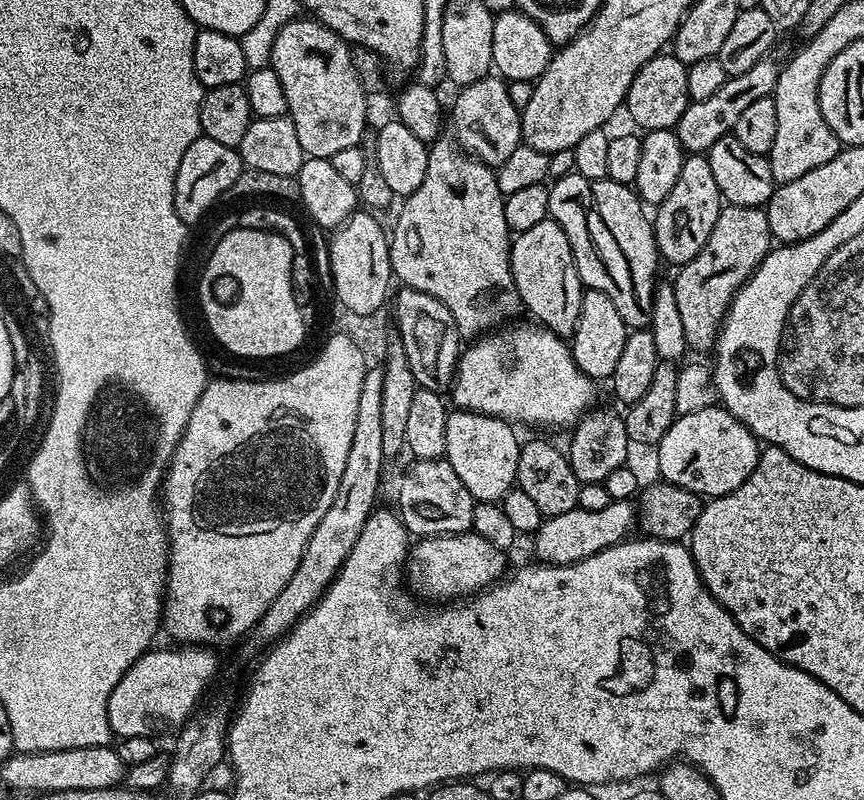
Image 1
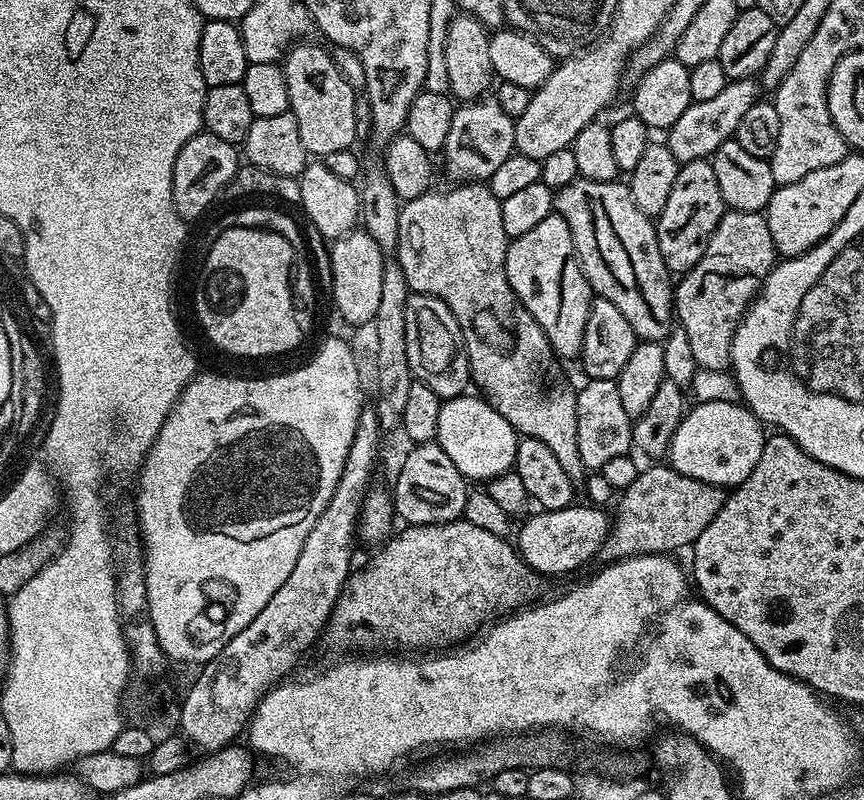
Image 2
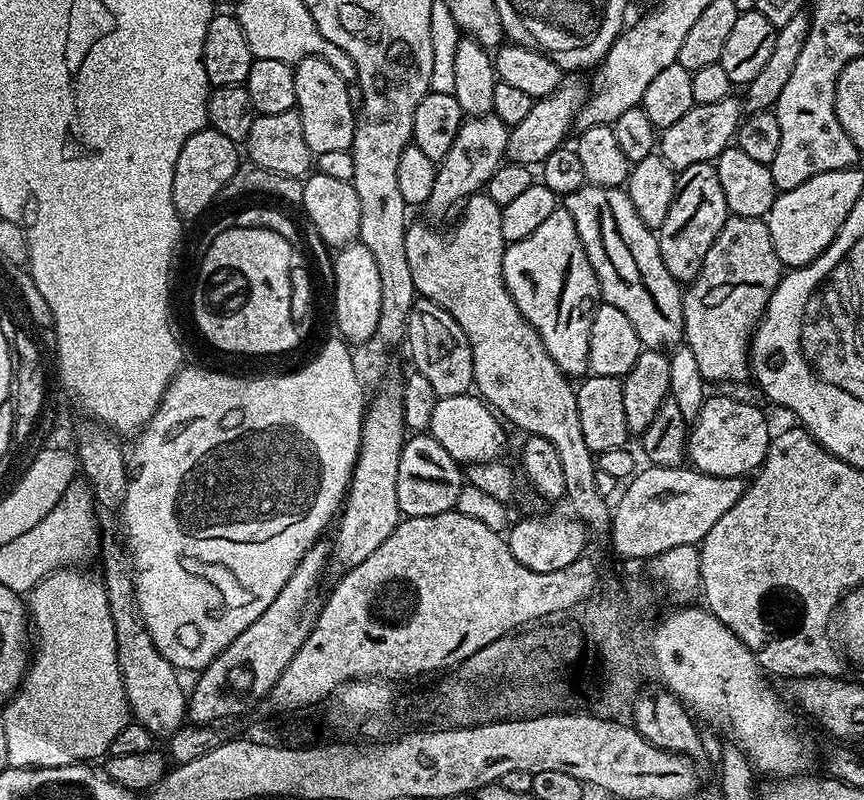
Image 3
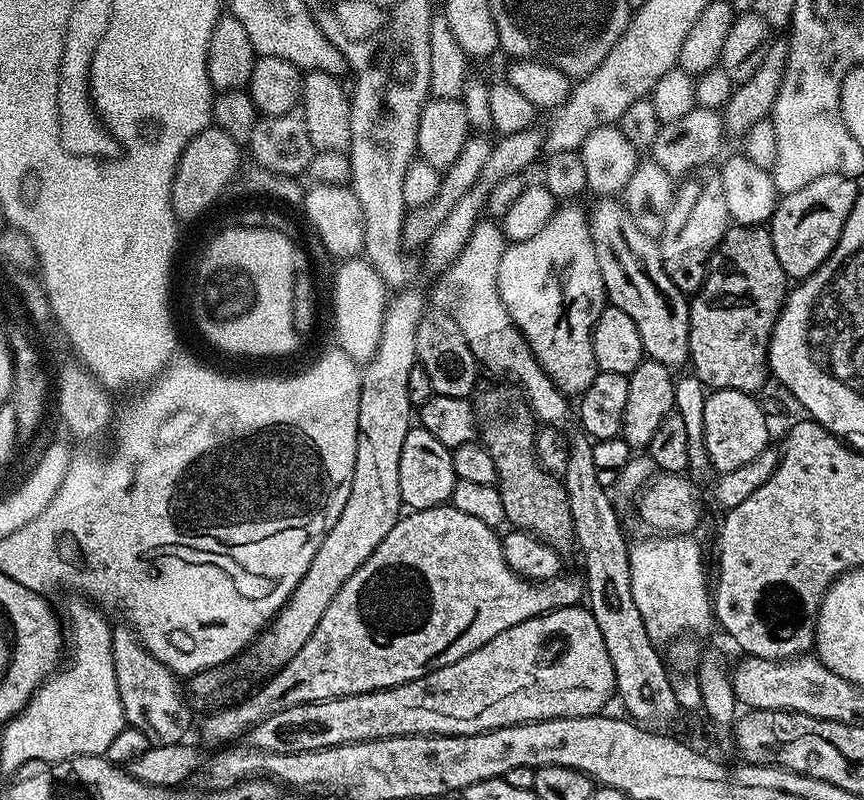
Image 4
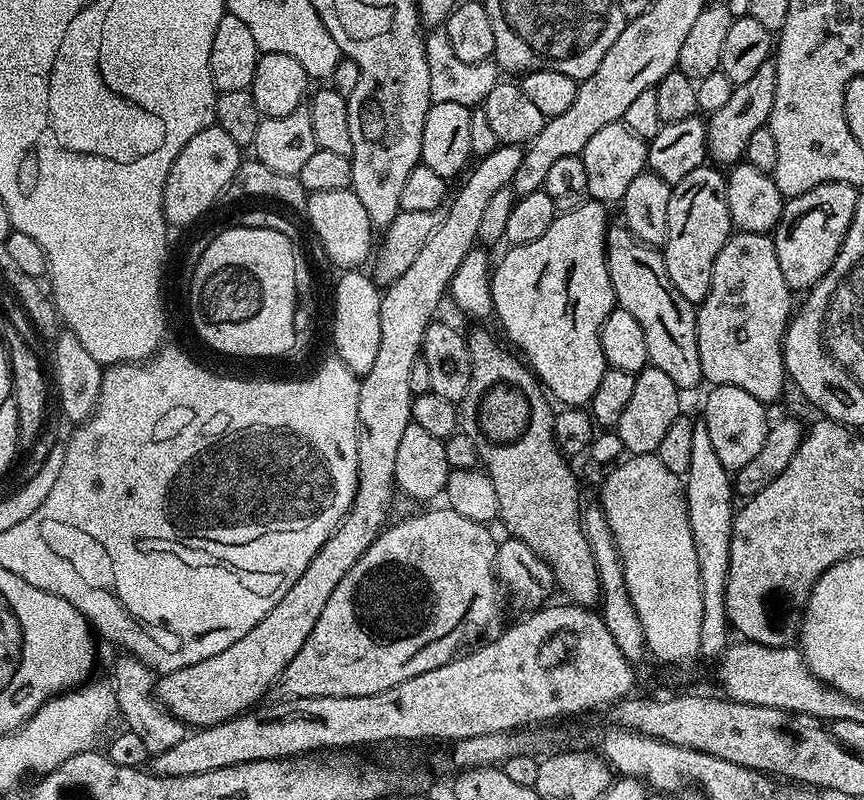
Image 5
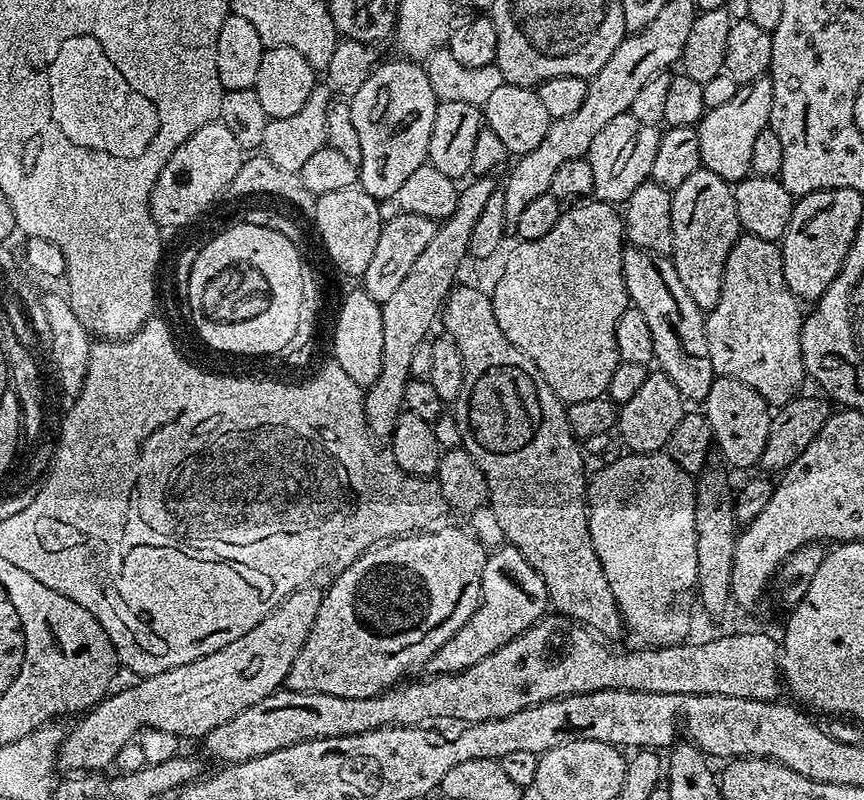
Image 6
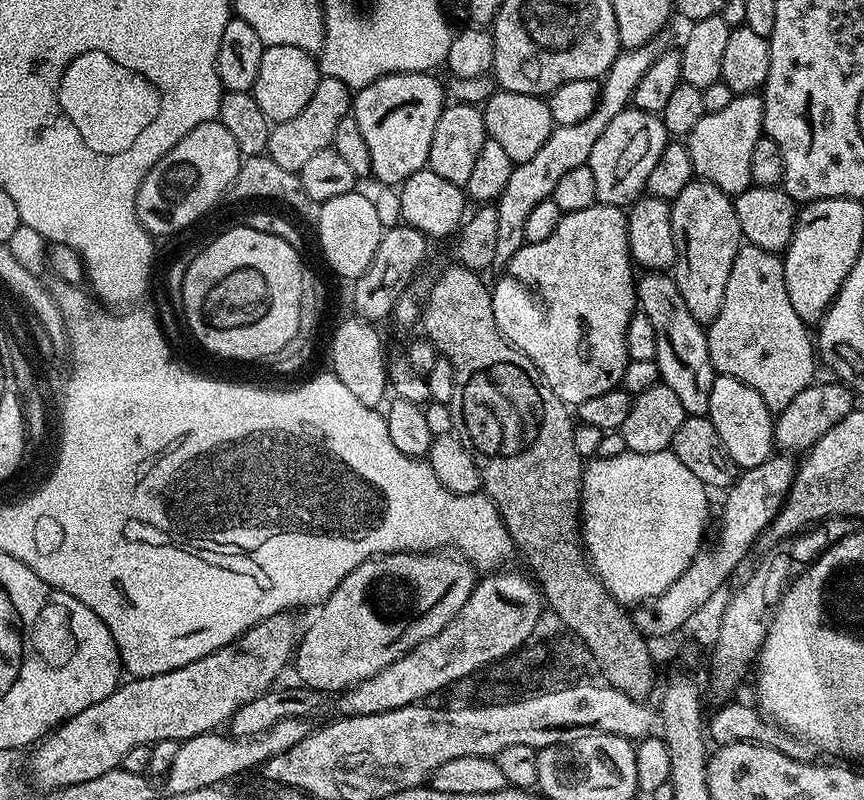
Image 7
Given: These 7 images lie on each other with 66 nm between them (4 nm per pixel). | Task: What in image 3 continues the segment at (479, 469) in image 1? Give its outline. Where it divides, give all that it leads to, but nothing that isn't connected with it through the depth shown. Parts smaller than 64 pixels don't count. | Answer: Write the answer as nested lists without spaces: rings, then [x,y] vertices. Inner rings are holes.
[[[467,394],[456,397],[439,397],[434,406],[427,431],[436,439],[438,446],[450,454],[461,466],[499,460],[504,452],[504,428],[501,417],[489,408],[479,395]]]

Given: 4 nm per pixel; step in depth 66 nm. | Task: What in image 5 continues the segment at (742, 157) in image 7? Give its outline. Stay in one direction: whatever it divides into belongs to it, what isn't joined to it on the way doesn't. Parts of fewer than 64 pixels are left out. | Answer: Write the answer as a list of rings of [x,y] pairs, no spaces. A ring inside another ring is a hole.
[[[775,63],[763,64],[758,70],[758,74],[754,74],[754,78],[750,78],[750,82],[742,82],[733,87],[730,98],[727,100],[726,106],[722,106],[722,110],[711,113],[707,117],[708,146],[706,152],[711,159],[713,156],[717,160],[713,160],[717,165],[735,165],[743,157],[746,150],[746,142],[750,142],[751,136],[754,135],[754,130],[767,125],[768,120],[772,117],[775,85]]]

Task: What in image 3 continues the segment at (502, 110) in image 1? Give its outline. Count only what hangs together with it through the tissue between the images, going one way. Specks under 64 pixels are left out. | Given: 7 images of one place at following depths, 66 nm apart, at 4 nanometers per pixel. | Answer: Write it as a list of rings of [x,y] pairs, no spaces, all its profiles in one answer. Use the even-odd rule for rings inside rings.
[[[469,116],[461,124],[458,134],[454,134],[454,142],[450,150],[446,150],[446,158],[436,165],[434,174],[434,190],[430,190],[430,198],[422,205],[428,211],[427,219],[437,222],[444,214],[463,205],[470,196],[475,196],[487,185],[488,180],[505,163],[508,154],[509,125],[503,124],[497,116]]]

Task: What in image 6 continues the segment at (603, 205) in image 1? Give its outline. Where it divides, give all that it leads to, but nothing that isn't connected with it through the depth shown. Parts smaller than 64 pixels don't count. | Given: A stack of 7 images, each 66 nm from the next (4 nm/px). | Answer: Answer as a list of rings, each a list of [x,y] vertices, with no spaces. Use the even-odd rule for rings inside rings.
[[[629,247],[624,254],[624,289],[628,291],[631,307],[638,309],[650,330],[654,346],[654,360],[659,371],[664,372],[666,378],[670,378],[670,382],[674,382],[674,386],[678,386],[678,394],[682,394],[685,401],[704,401],[710,394],[710,386],[714,379],[704,333],[706,316],[698,306],[694,306],[690,294],[686,294],[686,286],[682,286],[682,282],[678,282],[676,268],[671,259],[657,258],[653,253],[641,252],[639,248]]]

